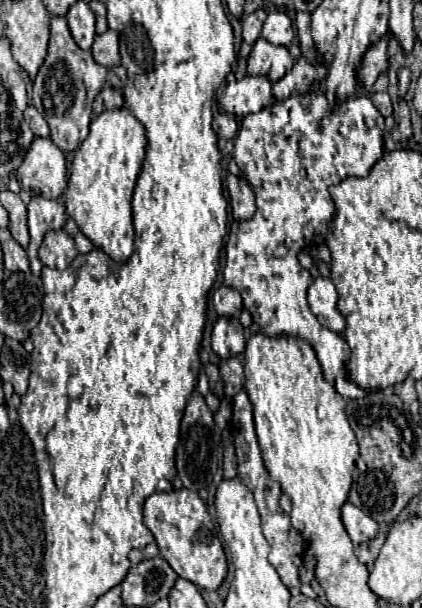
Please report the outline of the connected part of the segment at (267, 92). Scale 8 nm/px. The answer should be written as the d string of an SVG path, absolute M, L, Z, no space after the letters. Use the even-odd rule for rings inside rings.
M231 72L226 81L228 84L220 103L230 115L244 117L248 113L258 113L272 101L272 83L268 81L268 77L246 75L244 79L236 81L234 73Z

